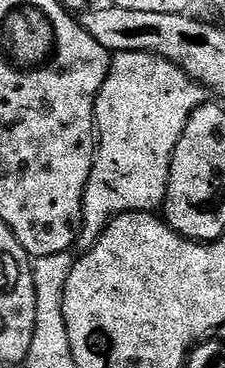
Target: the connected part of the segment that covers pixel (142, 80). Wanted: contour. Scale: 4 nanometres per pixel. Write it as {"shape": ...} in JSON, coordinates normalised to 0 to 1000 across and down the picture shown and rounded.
{"shape":[[[564,139],[560,144],[524,144],[484,168],[484,201],[458,226],[458,236],[431,261],[422,280],[422,302],[413,323],[422,332],[422,370],[431,375],[431,399],[413,418],[413,462],[396,478],[387,497],[387,519],[369,541],[369,595],[360,598],[360,630],[351,636],[351,666],[364,679],[391,682],[409,677],[418,660],[449,647],[476,614],[511,598],[516,590],[542,590],[556,579],[680,579],[711,571],[733,554],[733,533],[742,530],[742,508],[760,489],[751,467],[760,465],[760,432],[778,421],[778,399],[796,389],[796,378],[813,367],[813,356],[831,345],[831,334],[884,288],[916,283],[920,253],[893,239],[876,220],[853,220],[818,193],[778,171],[760,171],[742,160],[724,160],[684,144],[640,144],[636,139]]]}

